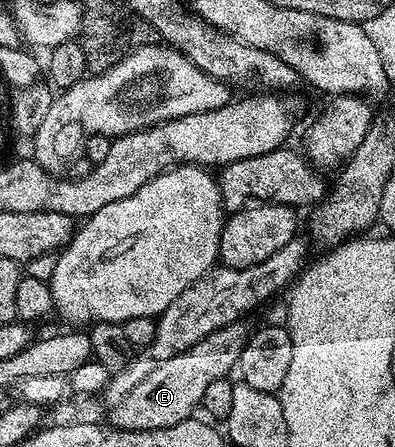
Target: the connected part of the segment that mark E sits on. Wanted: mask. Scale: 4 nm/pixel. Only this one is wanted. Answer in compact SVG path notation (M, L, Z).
M244 321L233 322L229 325L213 331L205 336L201 341L196 342L191 348L179 355L175 355L163 362L160 362L150 371L147 378L142 380L138 386L135 386L123 401L117 403L108 411L107 422L110 427L123 430L155 430L166 429L167 426L178 425L190 419L200 409L203 395L212 382L226 379L238 367L241 361L243 350L246 348L251 330L248 329Z

